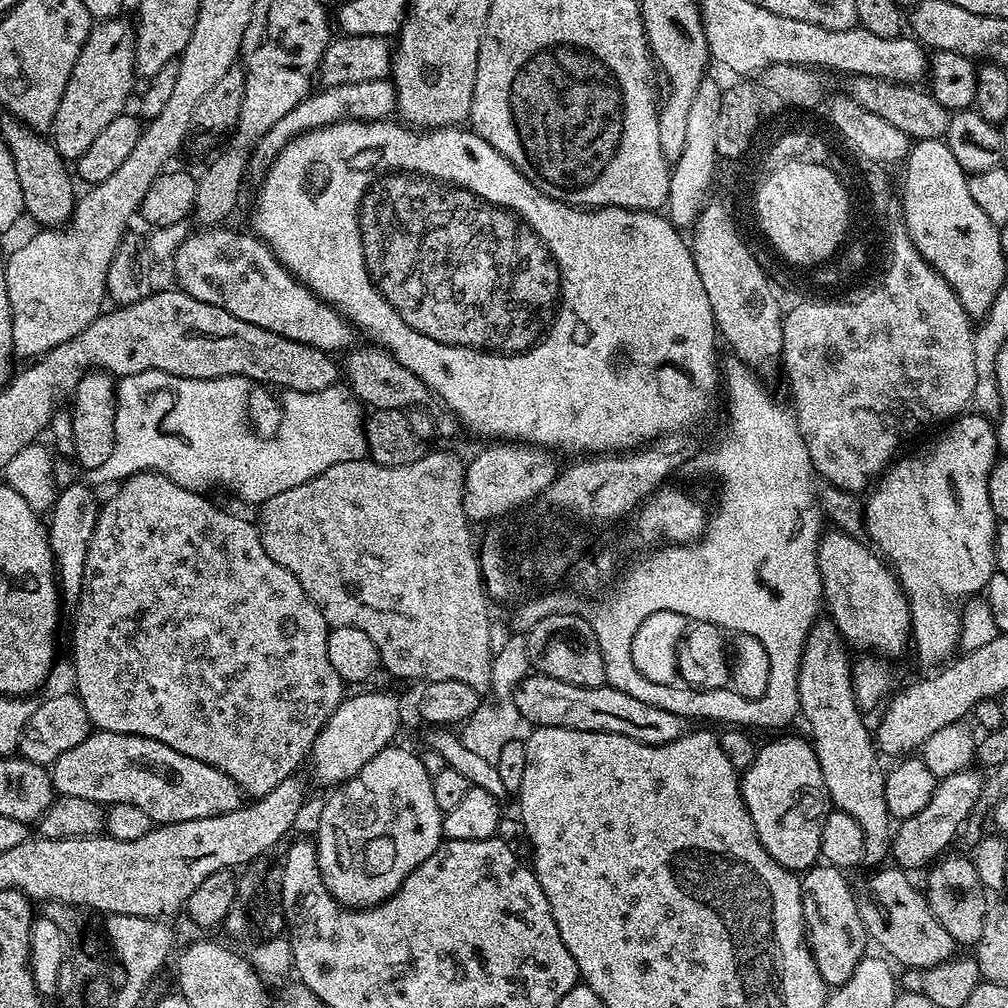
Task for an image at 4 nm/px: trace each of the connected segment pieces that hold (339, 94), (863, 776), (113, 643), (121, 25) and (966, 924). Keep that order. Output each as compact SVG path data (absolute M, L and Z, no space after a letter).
M391 79L374 80L372 82L354 82L346 86L334 86L333 88L321 87L313 91L290 114L278 118L274 126L268 128L268 132L260 143L256 145L250 161L253 169L267 169L268 165L276 159L278 153L289 144L295 136L301 136L304 132L311 132L313 128L324 128L327 124L337 124L339 120L386 120L396 112L396 87Z
M824 618L813 624L804 643L798 670L800 716L808 723L807 735L816 752L818 766L822 766L829 801L862 826L862 834L866 838L864 864L880 866L889 859L892 850L894 817L888 813L886 806L886 772L876 761L878 749L873 733L864 725L865 713L856 704L852 689L853 661L848 660L847 651L849 649L831 619Z
M135 472L133 476L129 476L127 480L123 481L116 490L117 492L108 501L105 502L104 500L99 505L97 525L94 526L93 538L90 540L89 550L86 553L84 587L81 590L80 599L75 605L75 608L77 607L76 625L72 628L72 668L76 671L75 695L79 696L82 706L86 706L86 712L93 729L102 732L113 732L114 734L134 734L135 736L154 738L158 742L170 746L170 750L178 750L178 754L198 758L198 762L206 762L210 766L222 770L222 774L234 778L234 782L240 787L240 791L245 797L259 798L270 794L270 790L274 790L274 786L278 786L278 782L282 782L282 778L293 775L299 769L296 767L303 760L305 763L309 759L314 746L314 738L318 738L322 726L326 726L330 714L334 714L334 710L340 705L341 700L345 699L345 681L341 680L338 670L334 670L334 666L330 666L330 654L326 654L326 642L328 641L330 626L324 621L318 606L314 606L314 602L308 597L306 590L302 590L298 578L294 578L294 574L290 574L290 570L278 566L278 562L274 562L274 558L270 558L270 554L266 554L266 546L262 546L259 527L253 521L251 524L250 521L243 520L242 517L235 516L234 513L227 512L226 509L219 508L216 504L211 504L204 497L207 495L194 490L186 490L182 486L178 486L178 482L166 478L161 472Z
M109 18L93 23L90 34L86 38L86 42L82 46L82 54L78 54L78 62L74 62L74 70L70 74L70 82L66 82L66 94L62 94L62 102L58 102L58 114L54 114L54 122L50 129L50 139L52 145L58 150L58 154L66 161L75 162L79 160L82 154L86 154L86 149L94 142L94 138L98 138L98 134L102 134L102 130L106 130L106 126L110 126L110 122L114 122L114 118L118 118L125 111L124 108L128 104L128 95L132 92L132 83L138 80L136 75L136 63L134 62L134 50L136 49L136 29L133 21L116 20L120 18Z
M948 854L937 859L927 869L928 888L926 887L926 895L928 905L934 918L938 918L938 922L942 922L946 934L950 934L950 938L954 938L954 942L958 946L964 946L964 944L975 946L982 938L982 929L990 907L990 896L978 878L978 870L974 870L972 859L967 855L952 855Z

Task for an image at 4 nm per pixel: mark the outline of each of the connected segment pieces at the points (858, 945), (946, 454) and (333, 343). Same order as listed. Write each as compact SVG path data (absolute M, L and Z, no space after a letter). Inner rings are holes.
M827 862L817 863L815 868L809 868L803 873L800 882L802 894L802 910L804 911L804 931L812 957L818 966L818 974L822 974L825 984L833 989L840 988L854 974L855 967L866 956L864 947L869 947L870 937L860 917L860 907L856 904L857 893L848 885L843 871Z
M961 414L955 417L955 419L943 429L945 432L941 434L940 441L938 441L933 448L928 448L925 452L916 452L913 456L901 455L899 459L891 465L890 470L885 472L879 480L875 481L874 487L867 493L867 496L869 495L868 504L866 500L862 508L862 524L866 532L868 528L869 537L867 536L867 539L875 545L881 557L887 558L890 561L900 585L908 594L908 610L912 614L911 643L914 645L914 652L916 648L917 658L924 664L936 664L932 666L943 666L949 663L949 661L953 659L954 653L957 651L960 643L960 612L957 611L957 609L952 609L952 604L948 601L948 596L972 598L977 594L983 593L988 587L993 572L997 571L996 534L998 531L998 518L990 506L990 494L988 493L988 475L998 459L996 429L993 421L989 419L989 417L979 414L968 415L969 414Z
M228 226L196 231L182 241L170 261L180 283L179 291L198 298L198 302L210 302L210 306L218 306L234 314L234 318L242 318L242 322L262 326L282 334L282 338L321 348L329 354L340 354L353 347L353 325L287 272L259 236L247 231L231 232Z

